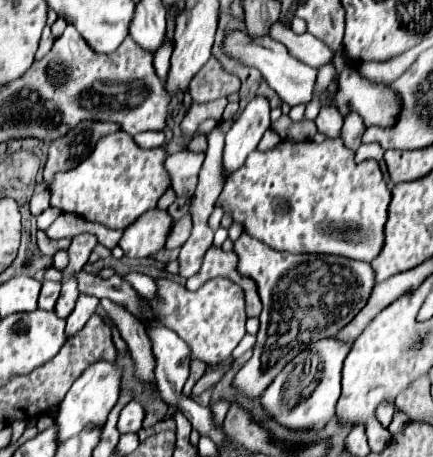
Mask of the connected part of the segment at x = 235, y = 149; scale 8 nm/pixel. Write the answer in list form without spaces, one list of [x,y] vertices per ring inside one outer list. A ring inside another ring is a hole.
[[[262,97],[252,99],[248,107],[242,111],[242,115],[234,121],[232,129],[226,133],[222,163],[226,167],[226,177],[230,177],[234,169],[240,169],[244,165],[246,157],[258,147],[268,125],[270,125],[268,101]]]

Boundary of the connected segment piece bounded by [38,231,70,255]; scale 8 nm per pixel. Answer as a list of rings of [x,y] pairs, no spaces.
[[[38,231],[38,249],[44,253],[44,255],[54,255],[62,249],[68,249],[70,245],[70,239],[58,239],[58,241],[50,241],[44,231]]]

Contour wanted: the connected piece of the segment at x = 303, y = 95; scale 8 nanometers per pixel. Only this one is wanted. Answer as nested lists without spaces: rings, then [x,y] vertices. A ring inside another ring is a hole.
[[[234,31],[234,33],[228,33],[226,39],[224,39],[224,45],[222,45],[222,51],[228,55],[228,57],[234,57],[238,61],[242,61],[244,65],[252,65],[256,67],[262,77],[268,81],[268,85],[278,93],[278,97],[294,107],[294,105],[308,105],[312,99],[314,99],[314,87],[316,87],[316,71],[308,65],[304,65],[302,61],[298,61],[296,57],[292,57],[288,53],[288,49],[274,41],[272,37],[260,37],[260,39],[252,39],[250,35],[242,33],[242,31]]]

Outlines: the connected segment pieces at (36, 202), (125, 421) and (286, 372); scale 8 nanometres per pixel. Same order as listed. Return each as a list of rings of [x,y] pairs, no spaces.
[[[38,187],[36,191],[34,191],[34,195],[32,195],[32,199],[30,199],[30,213],[34,215],[34,217],[38,217],[42,211],[46,211],[50,205],[50,195],[48,195],[48,191],[46,189],[42,189],[42,187]]]
[[[130,401],[118,419],[118,431],[120,433],[130,433],[130,431],[140,431],[142,429],[142,421],[144,421],[144,407],[138,401]]]
[[[334,337],[310,343],[282,369],[282,373],[278,373],[278,377],[274,377],[264,391],[262,405],[266,411],[288,429],[322,429],[326,421],[334,417],[334,407],[340,397],[340,371],[348,351],[350,343],[338,341]]]

